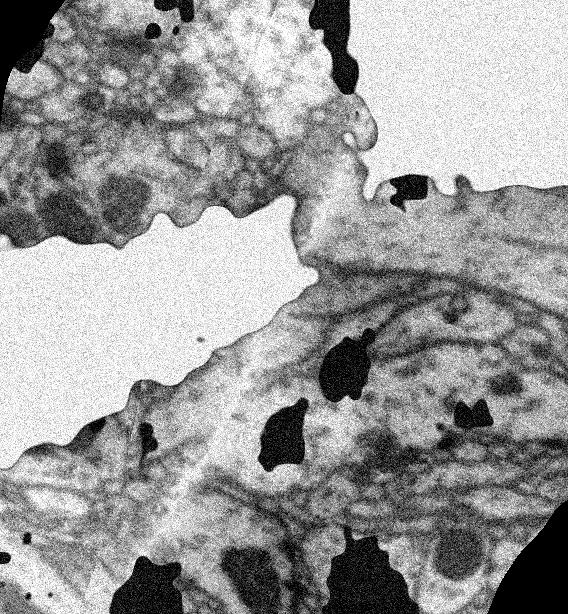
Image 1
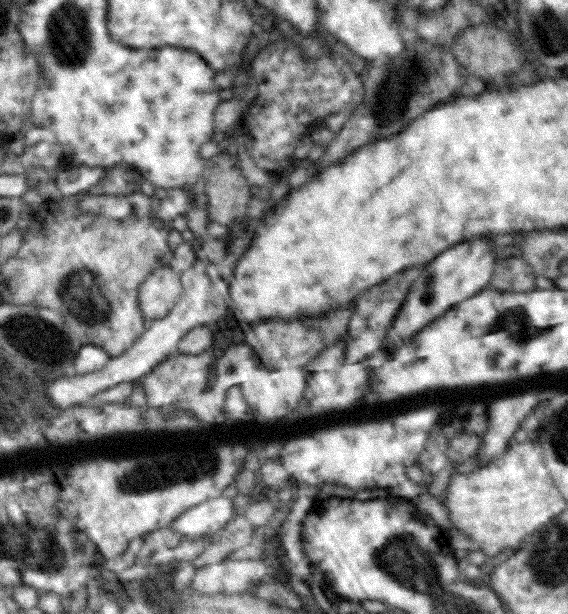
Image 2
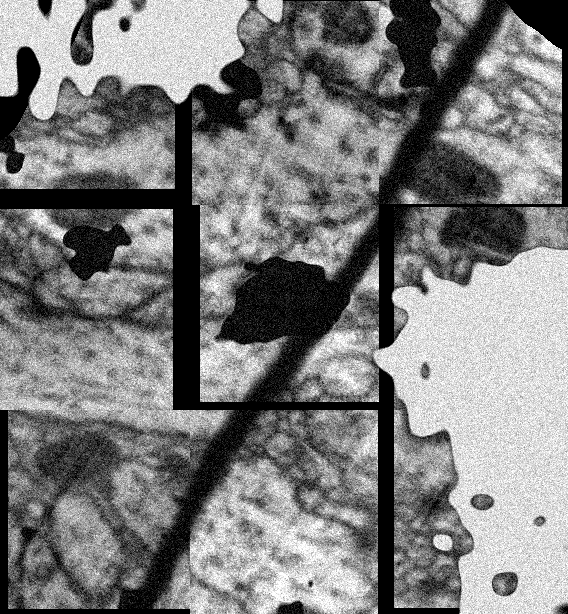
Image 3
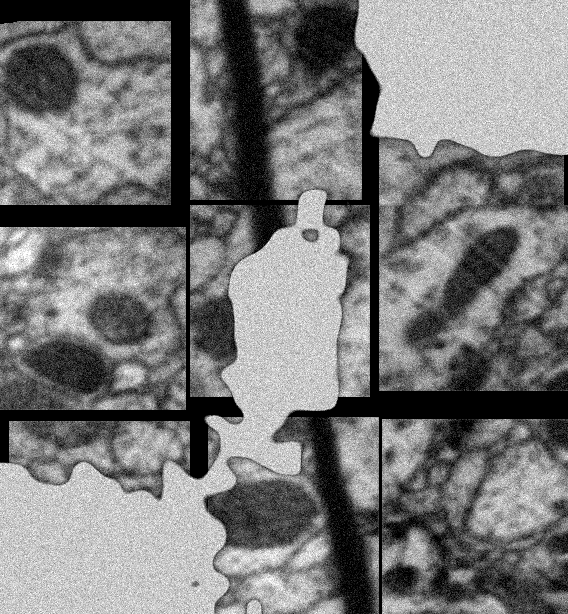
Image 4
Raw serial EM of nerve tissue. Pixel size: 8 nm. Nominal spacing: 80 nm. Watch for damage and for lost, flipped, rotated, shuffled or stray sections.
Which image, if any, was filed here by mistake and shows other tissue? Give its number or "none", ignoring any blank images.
none

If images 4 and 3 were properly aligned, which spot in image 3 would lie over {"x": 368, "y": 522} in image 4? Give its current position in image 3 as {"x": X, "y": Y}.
{"x": 351, "y": 96}

